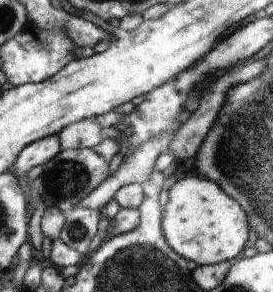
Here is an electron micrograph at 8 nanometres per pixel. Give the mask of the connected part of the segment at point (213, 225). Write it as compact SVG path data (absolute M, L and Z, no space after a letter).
M200 175L184 177L172 185L161 226L168 245L197 266L235 261L250 237L247 213L240 204L217 183Z

